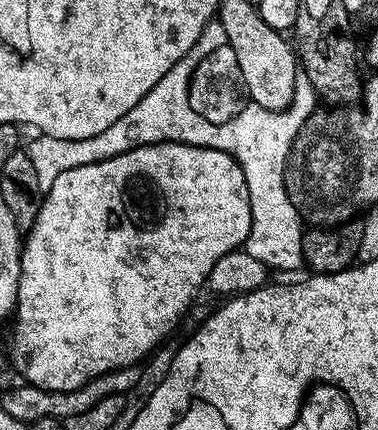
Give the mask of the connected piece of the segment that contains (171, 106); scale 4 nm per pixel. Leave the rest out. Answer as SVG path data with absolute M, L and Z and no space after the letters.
M191 57L174 64L174 68L170 68L170 72L166 72L166 76L162 76L162 80L158 80L158 84L154 84L154 88L150 88L150 92L146 92L146 96L142 96L142 100L138 100L138 104L134 104L126 116L122 116L122 120L110 124L106 132L98 132L98 136L82 140L82 146L72 146L72 140L56 138L56 144L48 146L48 178L57 179L70 168L110 160L130 152L135 146L149 146L152 142L181 142L221 150L240 165L242 176L246 176L252 223L250 236L245 240L243 249L248 250L250 256L262 260L262 264L273 271L303 267L302 240L306 226L301 211L288 192L286 171L289 169L288 153L292 150L292 141L297 140L300 134L296 122L300 122L300 118L308 122L304 110L267 110L248 104L229 122L206 120L198 116L194 108L190 108L188 82L192 79L193 65Z

